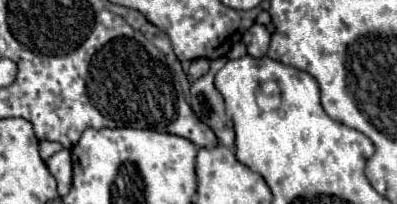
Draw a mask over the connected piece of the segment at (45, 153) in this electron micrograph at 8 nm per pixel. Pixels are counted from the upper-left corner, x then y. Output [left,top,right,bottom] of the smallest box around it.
[39,140,63,160]

